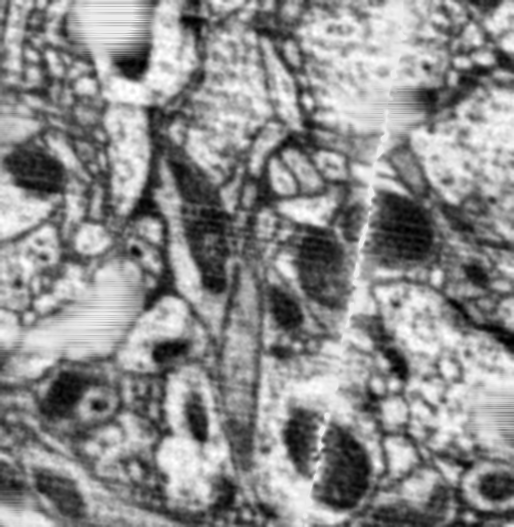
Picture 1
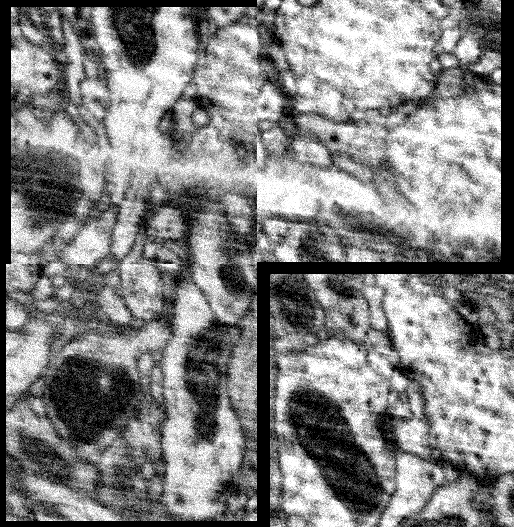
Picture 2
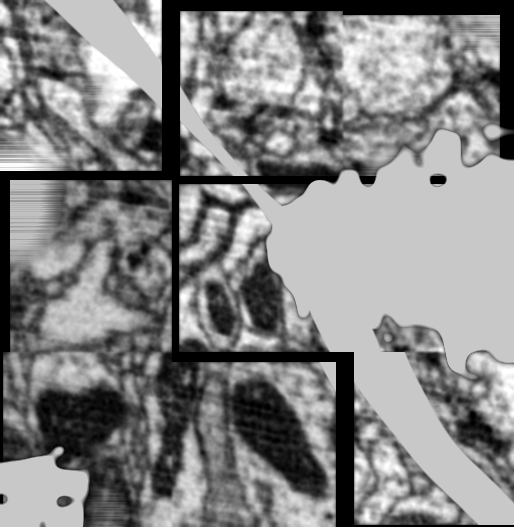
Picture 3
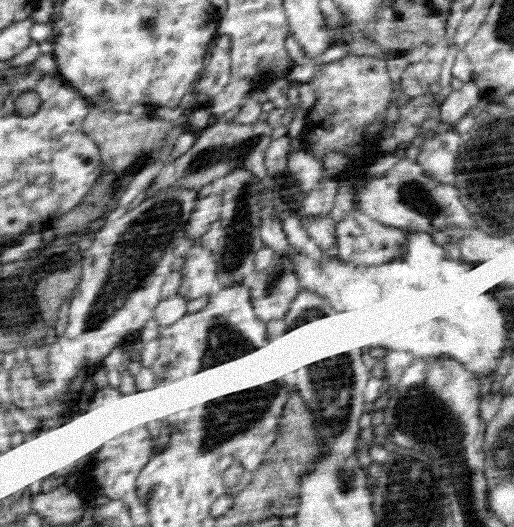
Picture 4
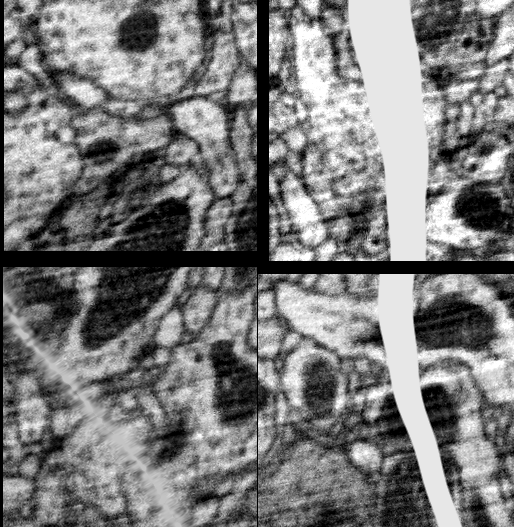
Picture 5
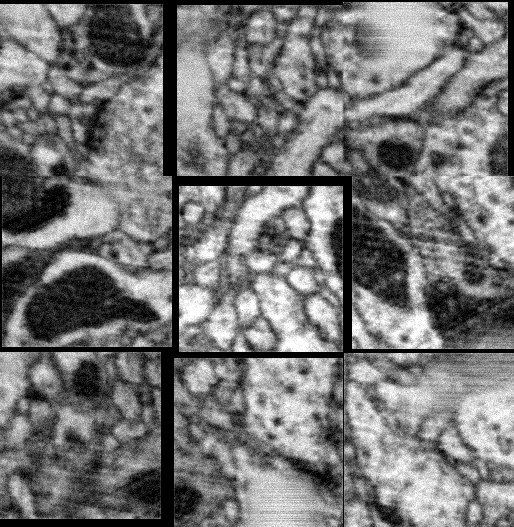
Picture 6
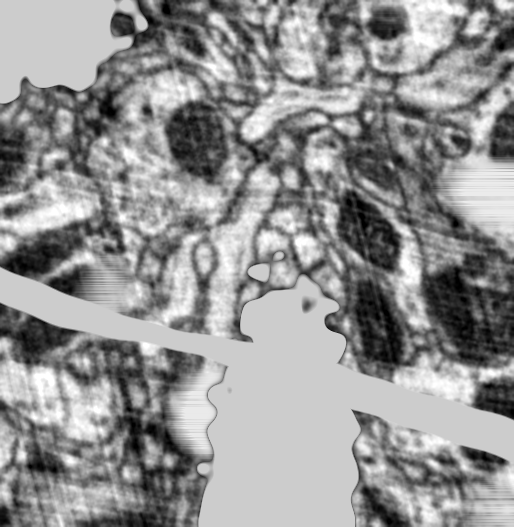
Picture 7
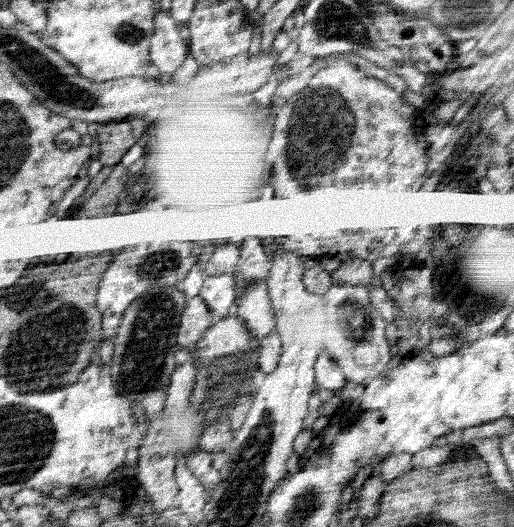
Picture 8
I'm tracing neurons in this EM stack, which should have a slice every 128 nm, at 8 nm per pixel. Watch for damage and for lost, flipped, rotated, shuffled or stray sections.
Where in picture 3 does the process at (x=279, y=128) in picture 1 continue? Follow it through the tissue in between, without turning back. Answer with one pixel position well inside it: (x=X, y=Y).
(x=311, y=98)

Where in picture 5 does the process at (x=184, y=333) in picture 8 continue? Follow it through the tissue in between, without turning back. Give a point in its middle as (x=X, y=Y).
(x=195, y=313)

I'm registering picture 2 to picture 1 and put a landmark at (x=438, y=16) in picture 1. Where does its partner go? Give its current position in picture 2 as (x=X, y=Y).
(x=418, y=21)

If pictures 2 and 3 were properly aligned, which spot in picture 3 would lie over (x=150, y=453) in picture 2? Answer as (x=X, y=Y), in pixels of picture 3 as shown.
(x=133, y=465)

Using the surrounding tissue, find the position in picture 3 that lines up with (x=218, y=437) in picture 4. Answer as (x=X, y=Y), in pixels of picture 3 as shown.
(x=277, y=452)

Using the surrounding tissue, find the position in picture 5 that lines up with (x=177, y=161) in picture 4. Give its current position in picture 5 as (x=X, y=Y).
(x=180, y=166)

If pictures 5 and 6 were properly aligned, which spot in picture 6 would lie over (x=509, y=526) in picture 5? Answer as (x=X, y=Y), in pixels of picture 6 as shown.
(x=8, y=502)

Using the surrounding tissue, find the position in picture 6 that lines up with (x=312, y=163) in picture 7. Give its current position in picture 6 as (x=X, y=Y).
(x=309, y=199)

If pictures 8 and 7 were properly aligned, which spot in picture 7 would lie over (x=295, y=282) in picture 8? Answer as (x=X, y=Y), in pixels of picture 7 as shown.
(x=224, y=258)

